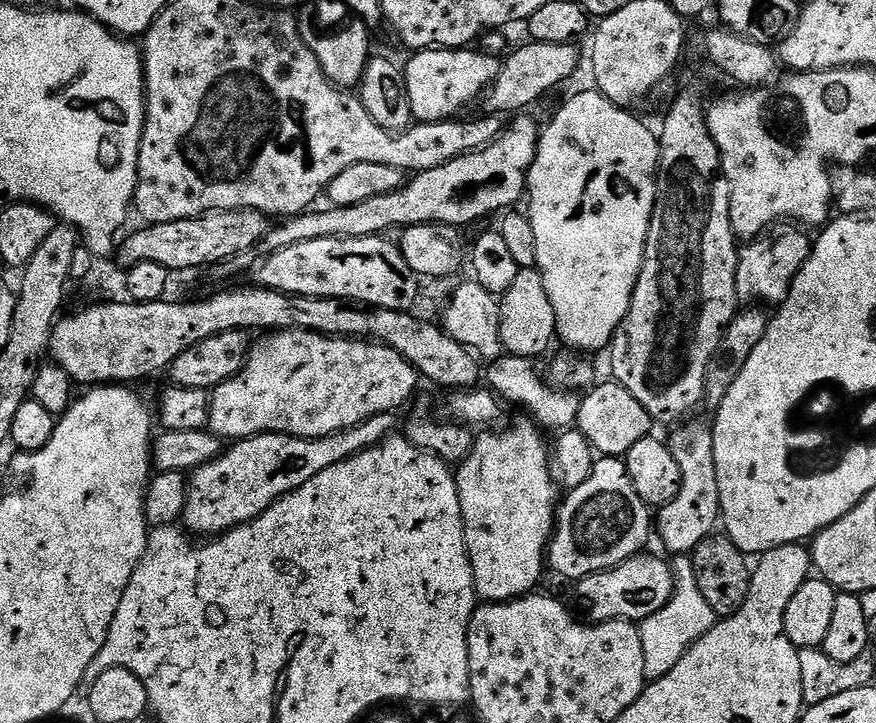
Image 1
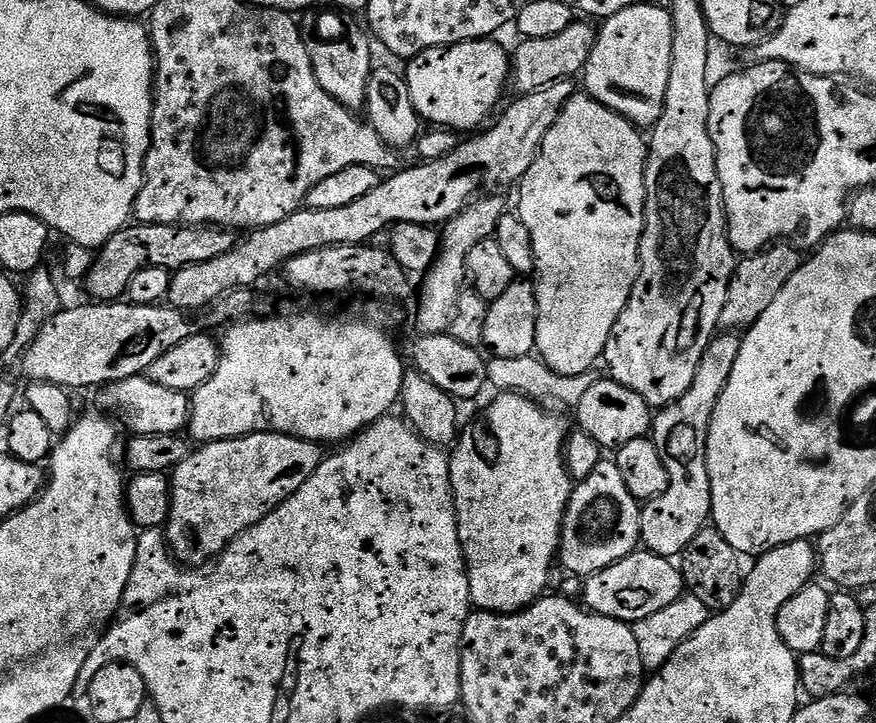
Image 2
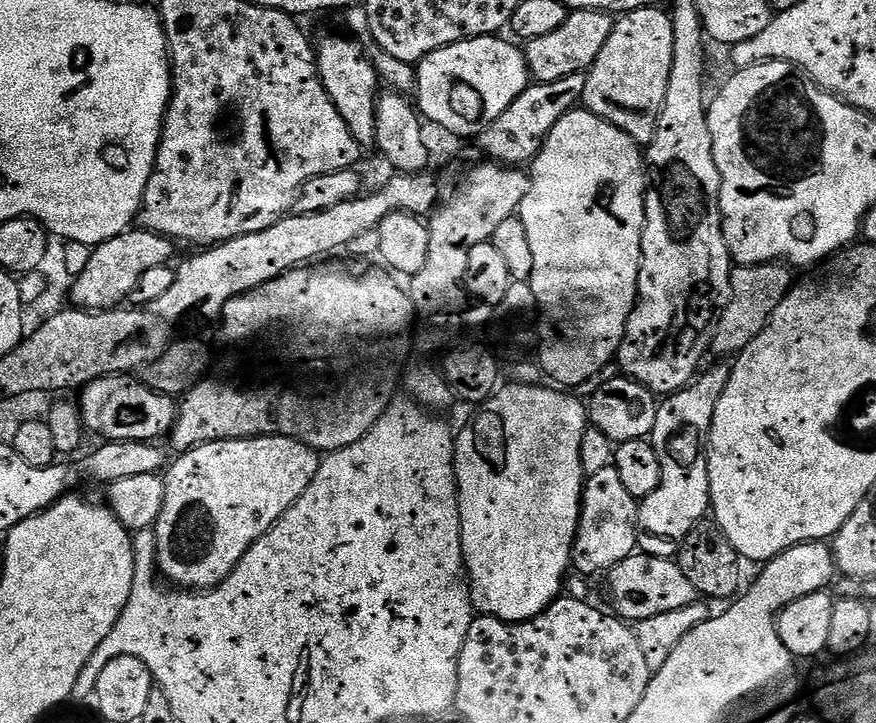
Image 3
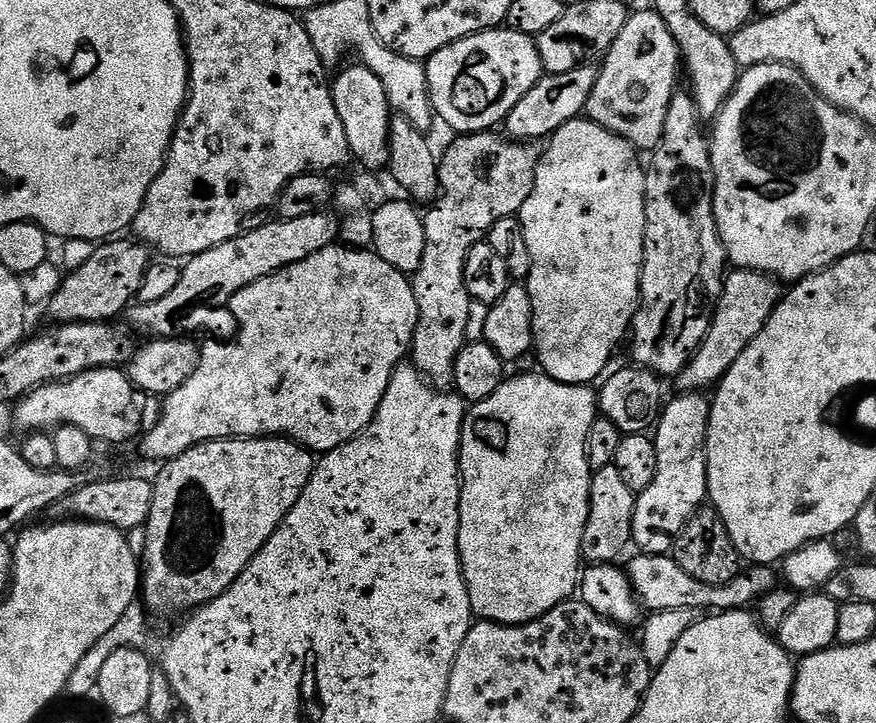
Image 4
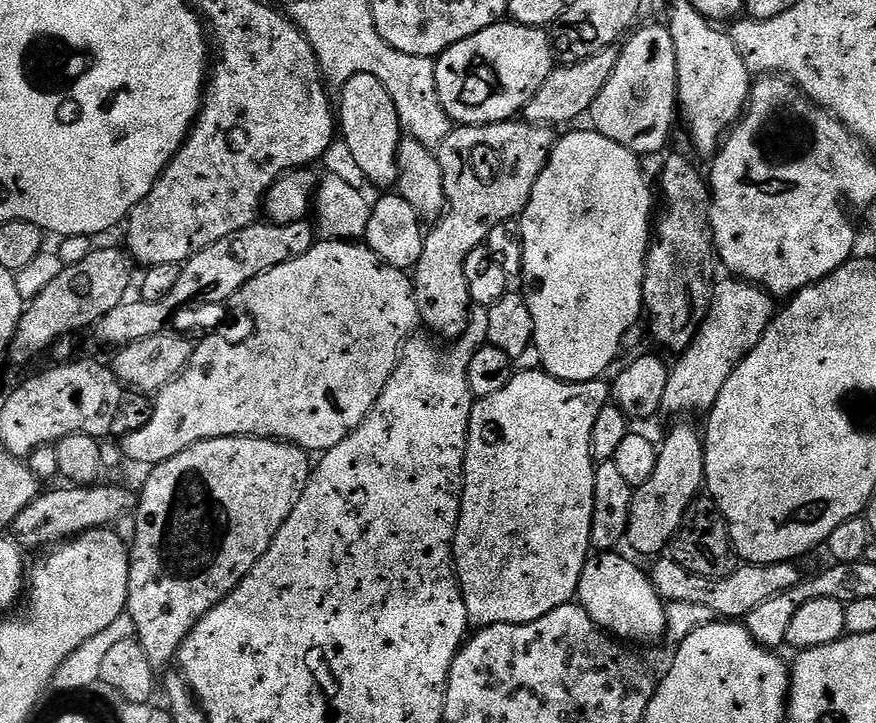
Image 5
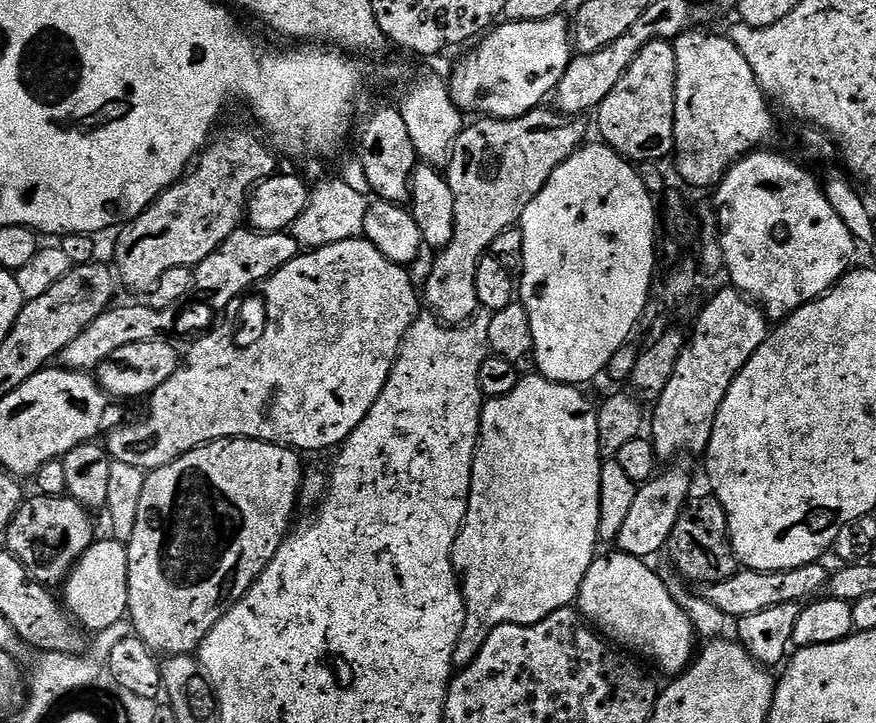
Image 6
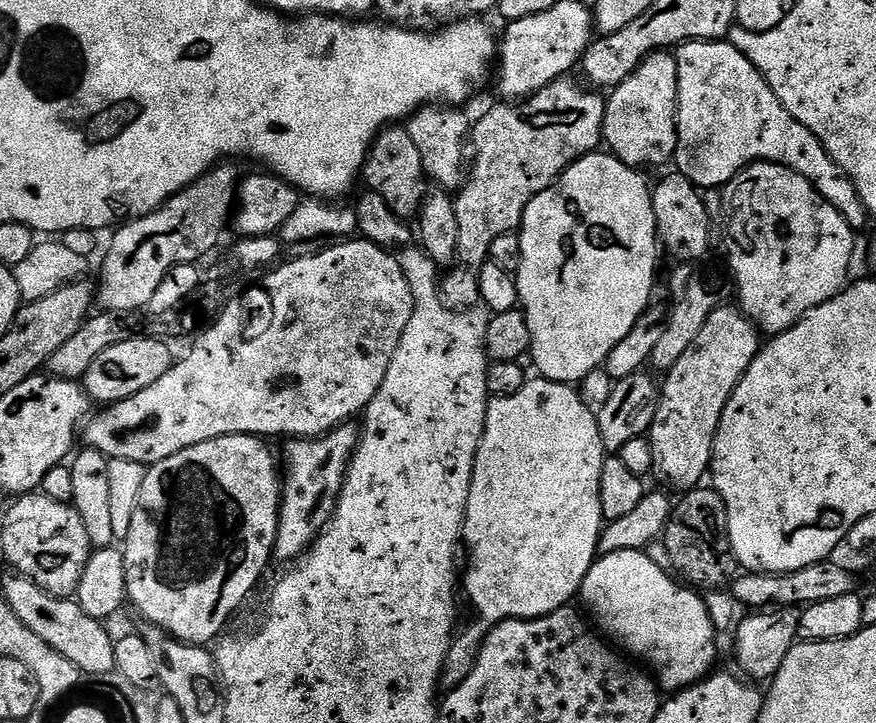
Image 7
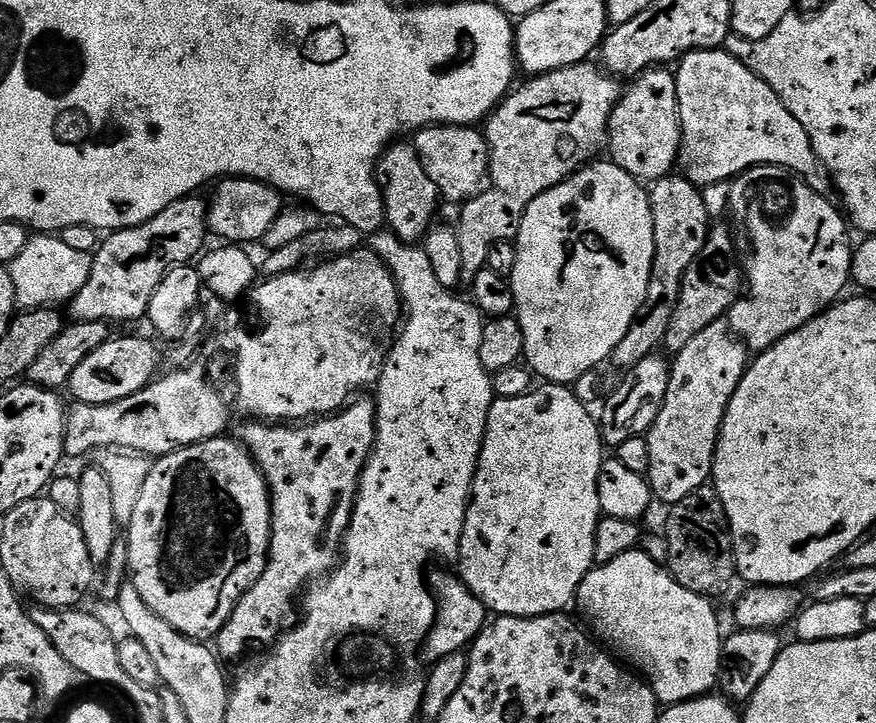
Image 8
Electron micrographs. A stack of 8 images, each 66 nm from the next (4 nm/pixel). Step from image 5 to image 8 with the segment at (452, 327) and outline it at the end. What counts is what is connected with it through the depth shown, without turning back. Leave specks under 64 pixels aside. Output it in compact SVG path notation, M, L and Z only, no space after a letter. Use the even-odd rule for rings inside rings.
M585 62L544 72L540 76L525 79L520 89L509 91L496 111L487 117L482 131L488 142L488 175L490 187L479 196L467 201L459 209L458 246L462 246L462 274L465 278L477 276L488 263L490 246L503 240L515 241L522 218L534 202L546 190L558 186L563 180L593 163L608 143L608 123L614 106L620 101L622 84L599 63Z

